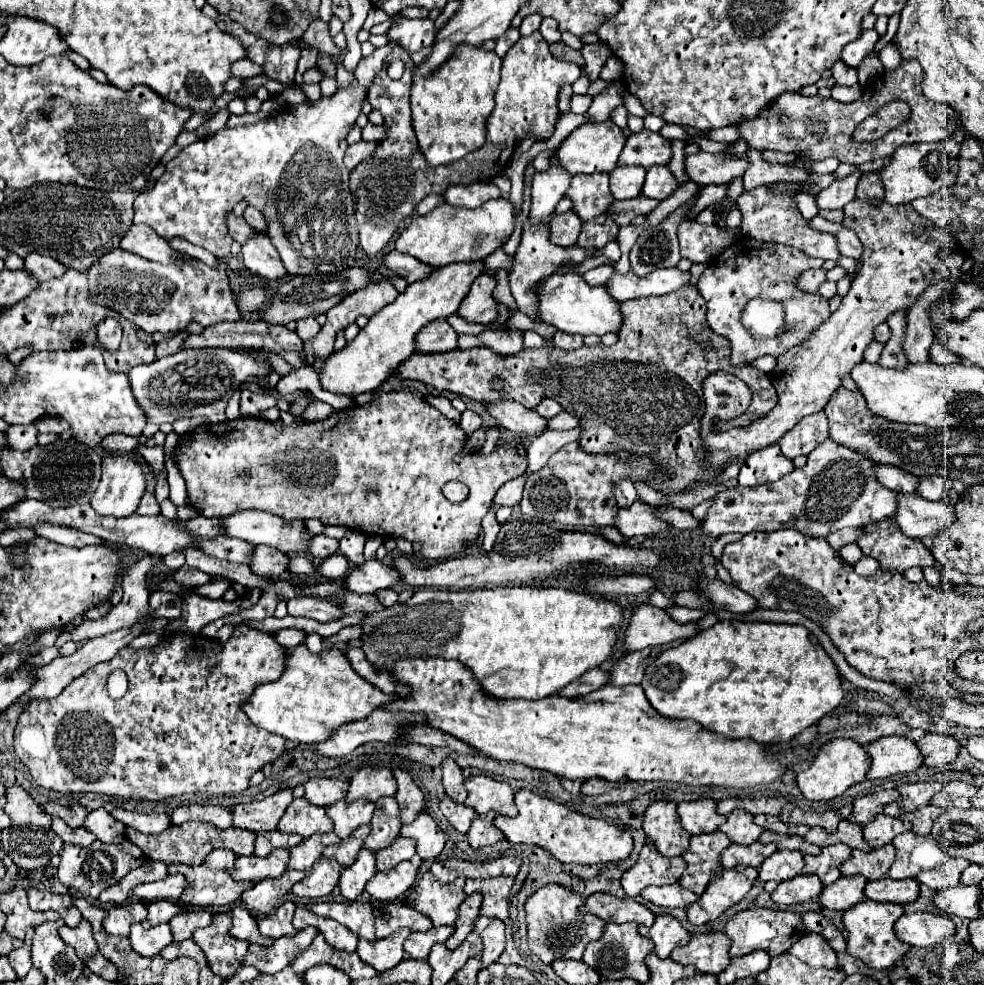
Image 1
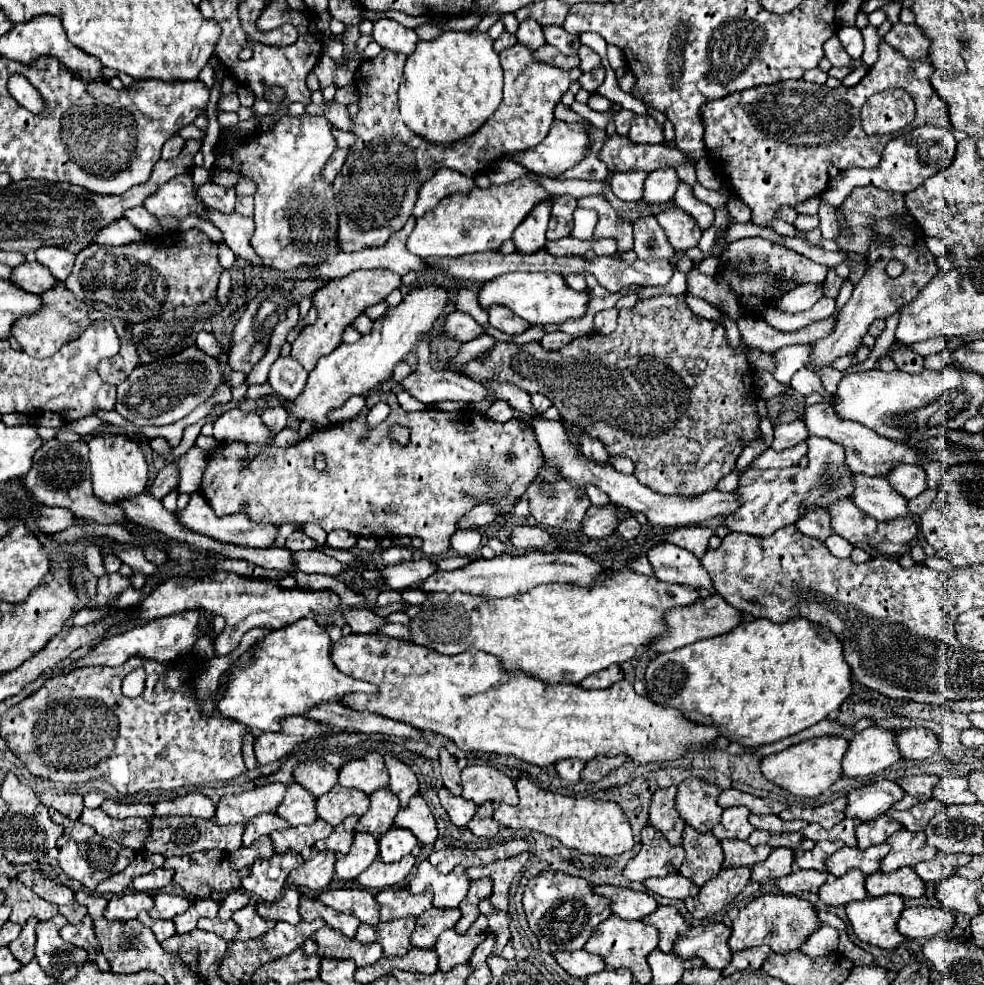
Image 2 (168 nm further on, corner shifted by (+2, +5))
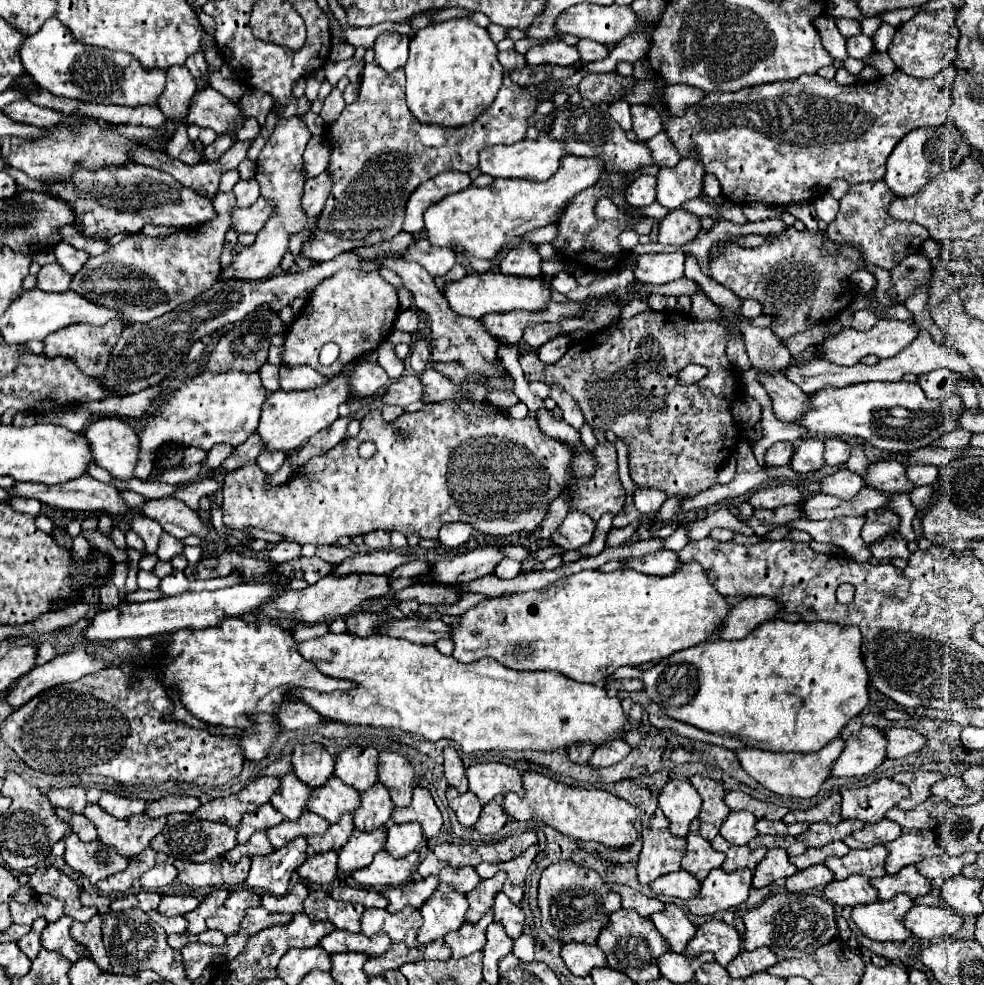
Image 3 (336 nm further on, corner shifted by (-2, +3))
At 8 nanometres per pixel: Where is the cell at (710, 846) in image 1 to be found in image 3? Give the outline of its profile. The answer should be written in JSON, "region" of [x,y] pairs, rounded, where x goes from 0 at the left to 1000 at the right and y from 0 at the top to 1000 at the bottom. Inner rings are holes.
{"region":[[[706,830],[698,847],[698,865],[692,875],[692,881],[702,885],[708,893],[716,893],[718,887],[727,881],[733,881],[737,869],[723,861],[723,855],[710,849],[710,832]]]}

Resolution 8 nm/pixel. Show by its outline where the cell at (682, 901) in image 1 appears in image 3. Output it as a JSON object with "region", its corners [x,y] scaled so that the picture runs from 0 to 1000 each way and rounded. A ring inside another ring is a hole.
{"region":[[[688,883],[678,889],[670,889],[666,895],[662,895],[662,904],[666,908],[692,912],[692,914],[700,914],[702,910],[710,906],[710,902],[712,902],[712,895],[696,883]]]}

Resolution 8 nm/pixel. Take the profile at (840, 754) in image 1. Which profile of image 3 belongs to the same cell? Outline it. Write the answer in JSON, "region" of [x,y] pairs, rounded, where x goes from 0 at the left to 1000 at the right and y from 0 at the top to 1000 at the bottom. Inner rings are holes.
{"region":[[[849,749],[847,753],[842,753],[836,761],[828,763],[828,765],[788,765],[788,763],[775,763],[775,761],[767,761],[767,759],[753,759],[749,761],[749,772],[755,778],[755,782],[767,790],[773,798],[777,798],[779,802],[794,806],[794,808],[808,808],[808,810],[826,810],[834,796],[845,788],[845,776],[849,774],[849,770],[853,770],[853,765],[857,763],[859,753],[855,749]]]}

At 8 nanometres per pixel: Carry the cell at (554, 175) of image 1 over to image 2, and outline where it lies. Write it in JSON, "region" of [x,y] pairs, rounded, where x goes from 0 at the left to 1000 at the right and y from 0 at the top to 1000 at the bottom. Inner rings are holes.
{"region":[[[562,201],[546,205],[546,209],[542,209],[540,217],[521,236],[521,246],[523,246],[527,256],[540,258],[540,256],[546,256],[554,250],[554,246],[556,246],[554,234],[556,234],[560,209],[562,209]]]}

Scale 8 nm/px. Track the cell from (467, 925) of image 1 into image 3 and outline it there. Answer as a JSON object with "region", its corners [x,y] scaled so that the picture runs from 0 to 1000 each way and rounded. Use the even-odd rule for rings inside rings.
{"region":[[[505,885],[501,891],[489,893],[487,899],[475,908],[477,914],[477,924],[473,928],[475,936],[481,938],[489,934],[489,930],[501,920],[501,912],[509,904],[511,895],[513,895],[513,885]]]}

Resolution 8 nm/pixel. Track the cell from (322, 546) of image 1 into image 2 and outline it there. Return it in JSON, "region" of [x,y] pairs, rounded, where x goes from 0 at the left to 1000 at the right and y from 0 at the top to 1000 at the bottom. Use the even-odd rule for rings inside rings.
{"region":[[[300,538],[294,546],[292,546],[292,556],[294,558],[314,558],[314,556],[322,556],[324,550],[314,546],[308,538]]]}

